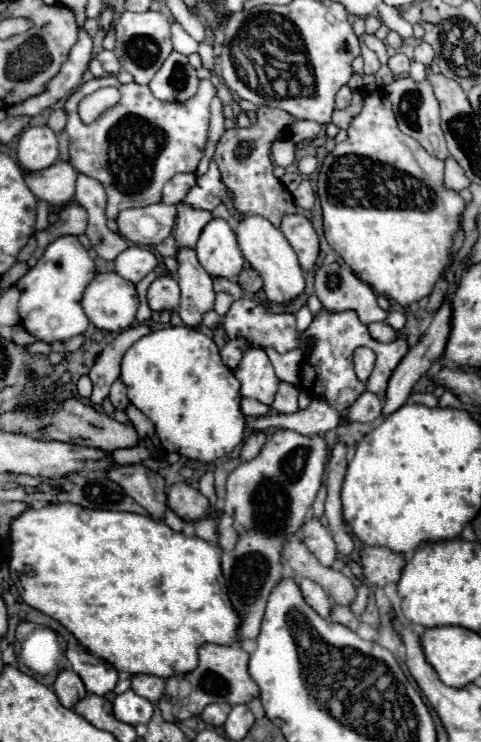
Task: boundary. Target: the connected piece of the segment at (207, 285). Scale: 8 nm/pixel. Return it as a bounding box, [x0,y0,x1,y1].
[176,249,214,327]

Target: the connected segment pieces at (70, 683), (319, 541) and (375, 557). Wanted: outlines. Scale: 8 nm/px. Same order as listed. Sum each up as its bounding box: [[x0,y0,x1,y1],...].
[[54,669,86,707],[300,519,338,567],[360,547,406,587]]

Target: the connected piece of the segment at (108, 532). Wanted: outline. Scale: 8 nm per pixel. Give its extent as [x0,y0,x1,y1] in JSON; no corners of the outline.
[10,503,242,679]

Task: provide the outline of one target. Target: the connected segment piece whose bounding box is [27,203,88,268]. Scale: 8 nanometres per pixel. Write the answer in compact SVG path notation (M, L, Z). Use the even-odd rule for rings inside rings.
M68 203L58 211L58 221L52 223L48 229L44 231L36 231L36 254L27 261L27 264L32 268L44 253L46 245L50 245L54 239L64 237L64 235L82 235L88 223L88 213L84 207L80 207L78 203Z

